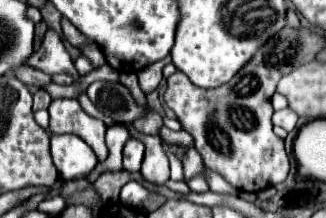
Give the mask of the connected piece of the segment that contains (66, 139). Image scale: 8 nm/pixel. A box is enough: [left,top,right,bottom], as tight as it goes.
[50,135,98,179]

